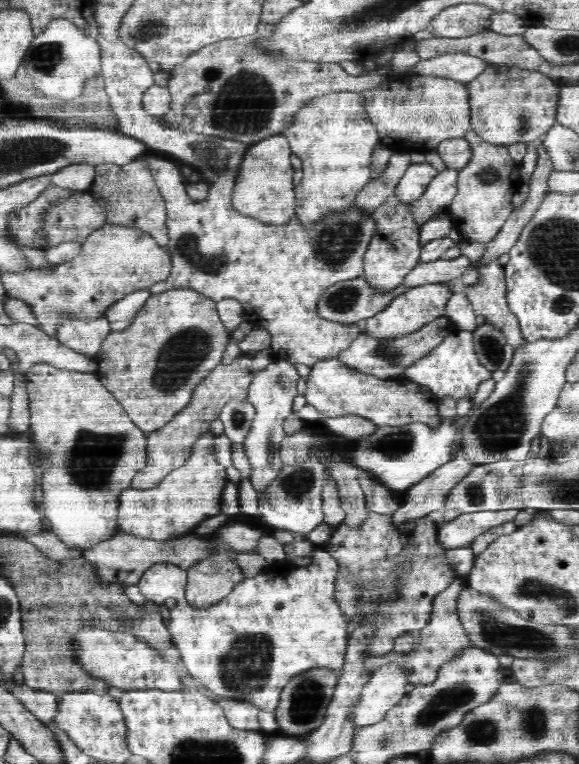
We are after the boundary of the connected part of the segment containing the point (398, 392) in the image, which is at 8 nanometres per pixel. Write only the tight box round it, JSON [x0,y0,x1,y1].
[304,357,443,430]

